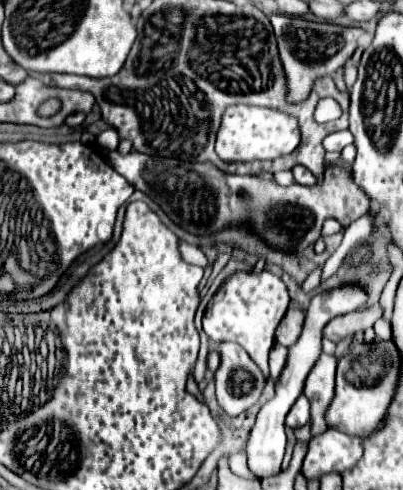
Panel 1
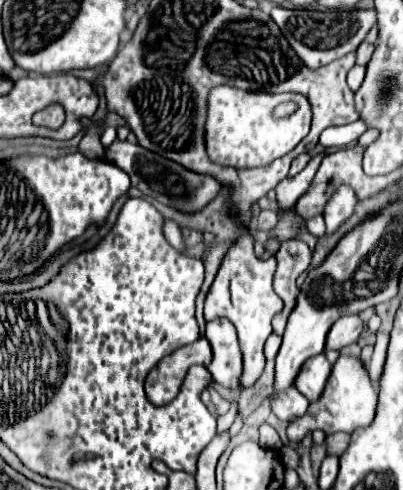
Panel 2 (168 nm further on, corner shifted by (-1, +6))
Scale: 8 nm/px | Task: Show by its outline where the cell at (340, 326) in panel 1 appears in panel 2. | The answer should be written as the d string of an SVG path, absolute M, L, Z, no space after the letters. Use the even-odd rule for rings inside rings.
M344 315L340 317L330 333L328 333L328 339L326 339L326 349L336 349L340 351L342 347L350 345L350 343L356 343L360 333L362 333L362 319L360 315Z

